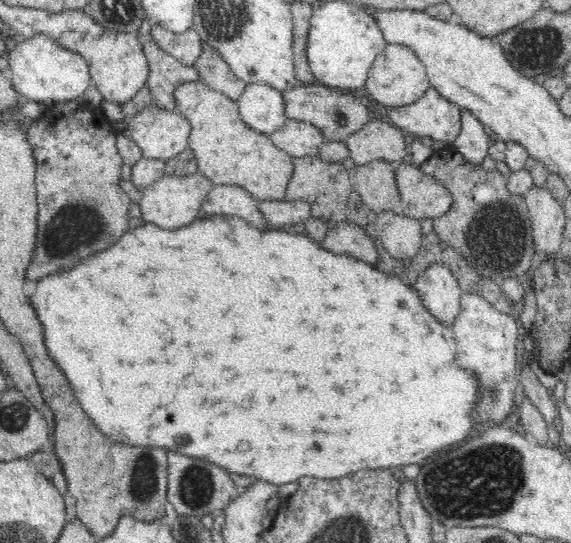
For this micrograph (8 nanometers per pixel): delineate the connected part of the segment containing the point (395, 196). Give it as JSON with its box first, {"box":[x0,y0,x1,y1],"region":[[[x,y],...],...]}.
{"box":[349,160,400,211],"region":[[[378,160],[364,165],[355,165],[349,170],[353,191],[360,194],[361,200],[373,211],[400,210],[400,194],[395,178],[396,164]]]}

